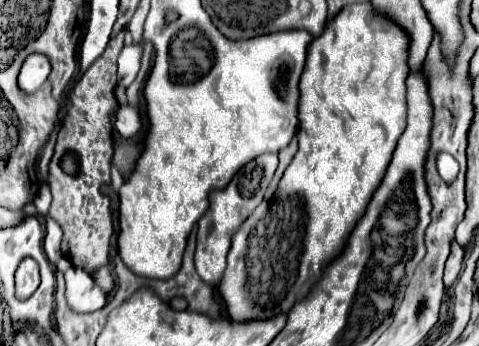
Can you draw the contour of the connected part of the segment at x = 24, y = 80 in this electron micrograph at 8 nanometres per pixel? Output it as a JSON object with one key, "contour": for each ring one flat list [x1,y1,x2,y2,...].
{"contour":[[31,54,27,56,27,60,23,62,21,74,19,74,19,88,27,94,33,94,41,88,41,84,47,80,51,72,51,64,47,60,47,56,43,54]]}

